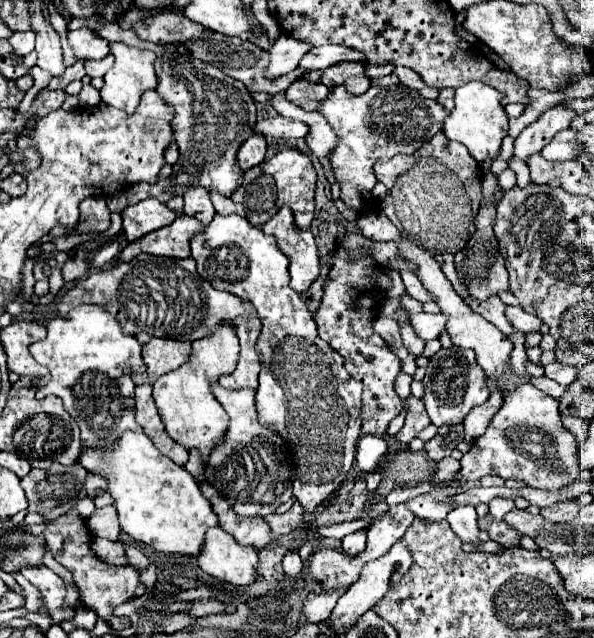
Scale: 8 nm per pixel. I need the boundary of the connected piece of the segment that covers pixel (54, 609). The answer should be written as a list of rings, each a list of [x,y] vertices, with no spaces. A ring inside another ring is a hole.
[[[40,564],[40,566],[26,566],[20,570],[22,576],[26,576],[42,594],[42,600],[52,616],[54,622],[62,622],[62,620],[70,620],[74,616],[74,610],[70,608],[62,608],[64,596],[66,596],[66,588],[64,582],[58,574],[54,574],[48,566]]]

